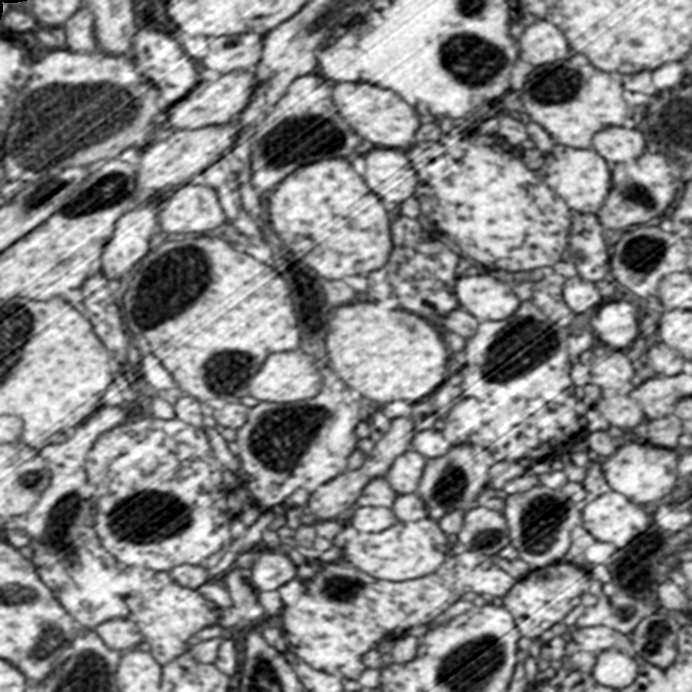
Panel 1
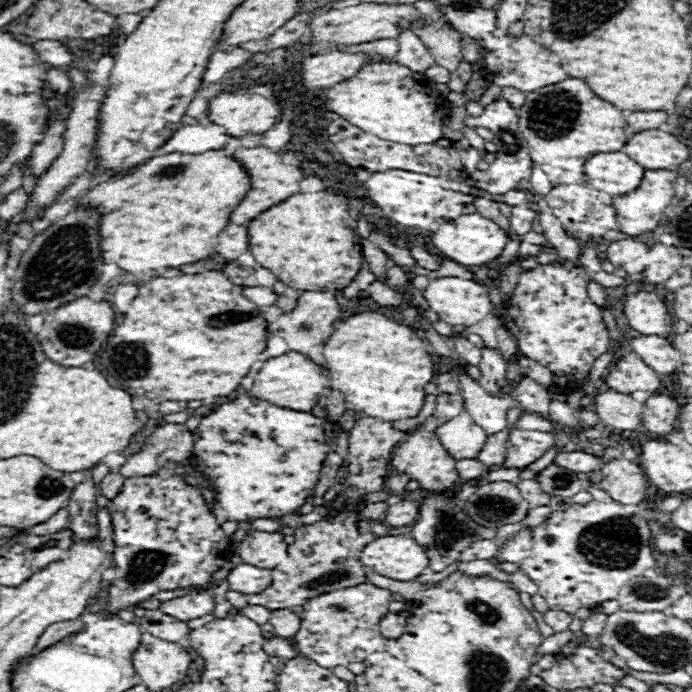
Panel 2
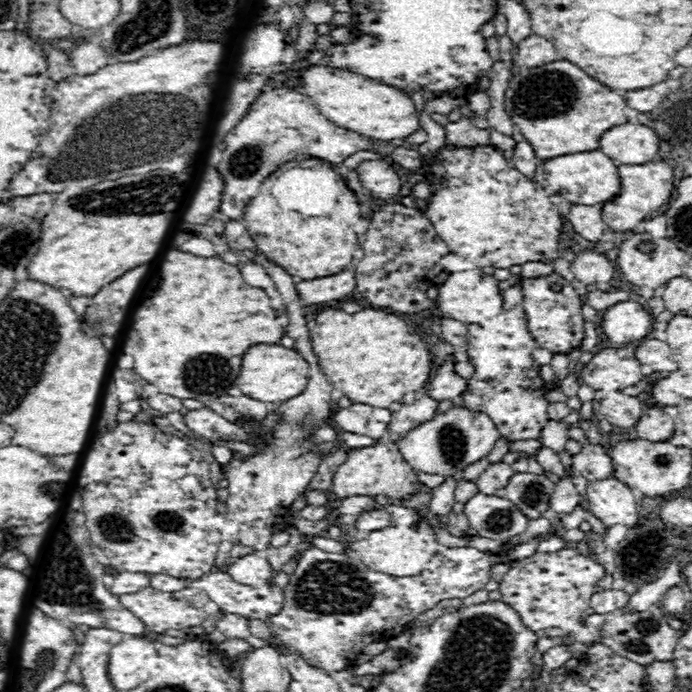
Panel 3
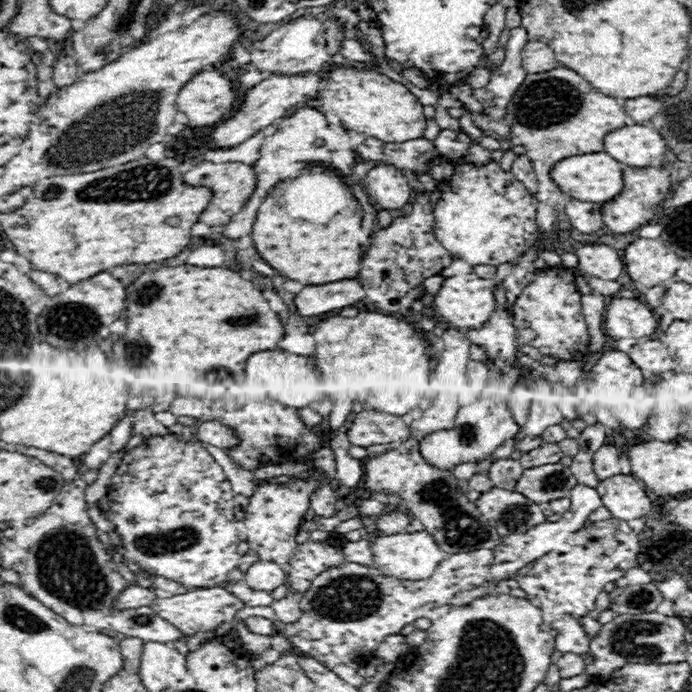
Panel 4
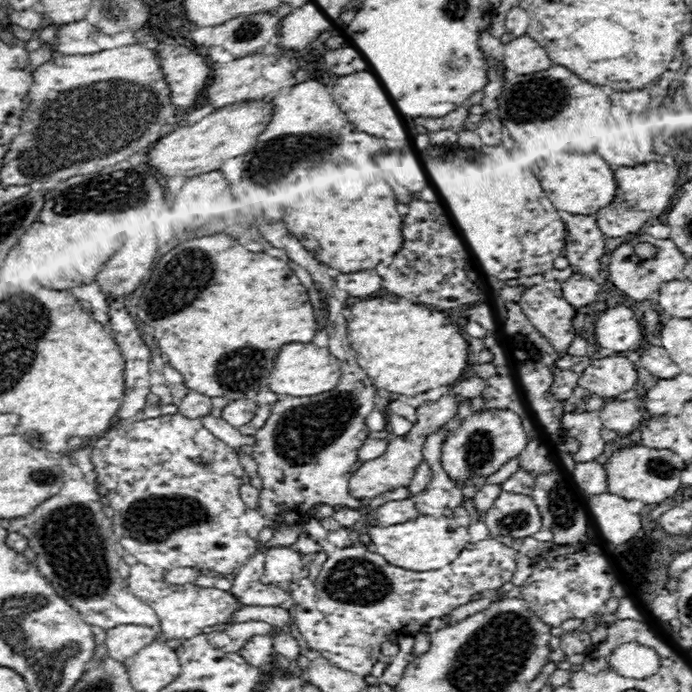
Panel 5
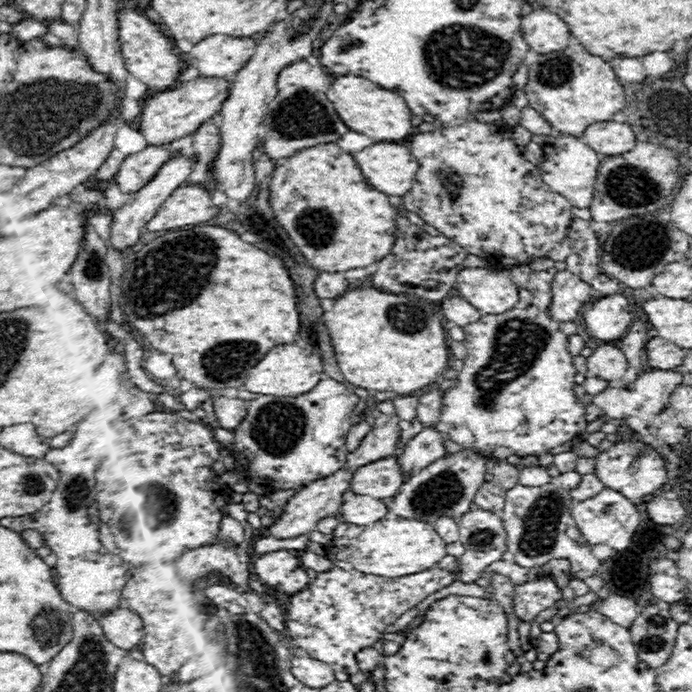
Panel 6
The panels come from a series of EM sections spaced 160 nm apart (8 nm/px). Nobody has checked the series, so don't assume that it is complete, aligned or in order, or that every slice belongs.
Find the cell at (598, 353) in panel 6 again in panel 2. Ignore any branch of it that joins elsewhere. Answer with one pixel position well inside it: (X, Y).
(630, 374)

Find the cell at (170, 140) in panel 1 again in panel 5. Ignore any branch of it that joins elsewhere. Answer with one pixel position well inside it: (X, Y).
(195, 150)

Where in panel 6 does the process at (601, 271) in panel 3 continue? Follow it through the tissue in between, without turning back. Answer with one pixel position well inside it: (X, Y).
(569, 294)

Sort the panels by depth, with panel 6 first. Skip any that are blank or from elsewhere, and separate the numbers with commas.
6, 1, 5, 3, 4, 2

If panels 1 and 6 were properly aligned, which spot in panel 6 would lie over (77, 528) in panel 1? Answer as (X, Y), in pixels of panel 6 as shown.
(80, 535)

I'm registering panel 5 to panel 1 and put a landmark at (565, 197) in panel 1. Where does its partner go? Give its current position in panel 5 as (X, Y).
(560, 202)

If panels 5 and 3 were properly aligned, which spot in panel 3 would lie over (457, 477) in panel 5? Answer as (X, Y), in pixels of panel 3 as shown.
(428, 486)

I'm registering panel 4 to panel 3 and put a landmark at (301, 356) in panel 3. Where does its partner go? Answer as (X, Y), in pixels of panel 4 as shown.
(307, 360)

